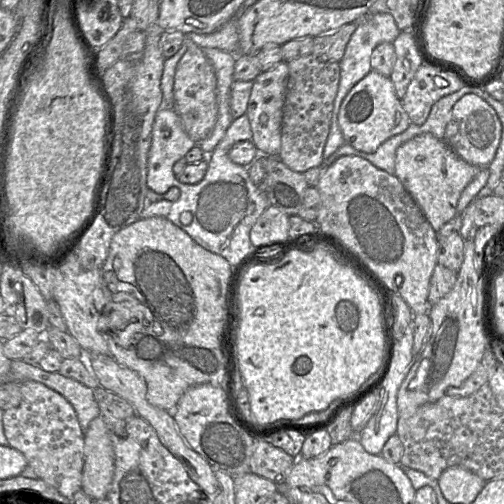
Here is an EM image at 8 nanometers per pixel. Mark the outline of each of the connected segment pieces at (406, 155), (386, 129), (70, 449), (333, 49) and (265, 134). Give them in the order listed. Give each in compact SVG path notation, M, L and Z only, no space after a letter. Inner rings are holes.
M430 133L408 140L397 149L395 156L395 176L419 205L435 232L456 215L456 207L463 190L480 169L487 168L465 162L444 140Z
M374 70L356 83L343 99L338 125L345 143L365 153L375 152L389 138L404 132L411 124L410 118L395 92L390 77Z
M32 380L20 382L22 400L19 406L5 410L3 429L10 447L20 451L32 467L37 478L54 487L67 499L82 489L82 472L84 467L84 433L81 430L73 406L58 392L44 384Z
M351 22L335 31L314 37L312 54L321 61L340 62L357 25L357 22Z
M281 61L273 68L261 72L253 81L246 115L252 130L252 142L260 154L269 156L279 155L281 149L281 125L288 73L287 62Z

